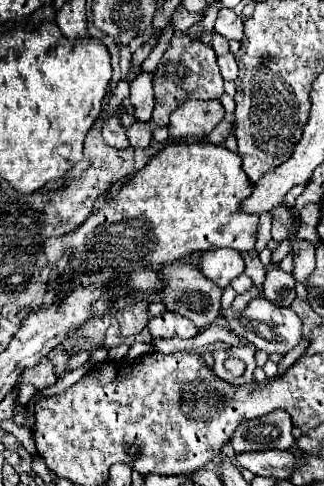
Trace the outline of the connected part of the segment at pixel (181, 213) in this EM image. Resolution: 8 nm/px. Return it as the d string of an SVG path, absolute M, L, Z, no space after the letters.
M171 143L159 151L143 169L135 171L129 179L121 181L113 195L113 185L105 189L91 211L91 215L71 233L51 237L45 241L45 253L51 269L57 269L59 261L69 257L69 273L87 273L97 267L125 267L127 273L147 265L167 265L179 261L195 251L207 251L211 247L233 247L237 251L249 251L257 241L259 217L241 211L241 201L251 195L251 181L241 169L241 157L231 153L223 145L213 143Z

